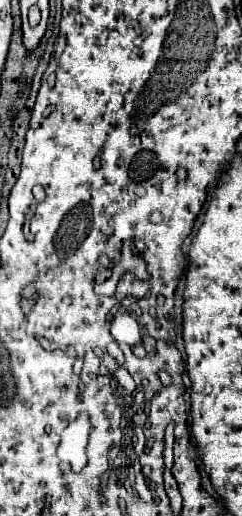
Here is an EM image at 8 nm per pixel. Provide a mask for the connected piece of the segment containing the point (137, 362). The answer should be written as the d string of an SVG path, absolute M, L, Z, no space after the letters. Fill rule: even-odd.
M120 344L120 348L125 359L123 366L130 372L132 376L140 376L140 374L138 375L139 372L136 372L136 370L142 370L142 360L144 359L134 358L134 354L131 352L131 347L125 344Z

